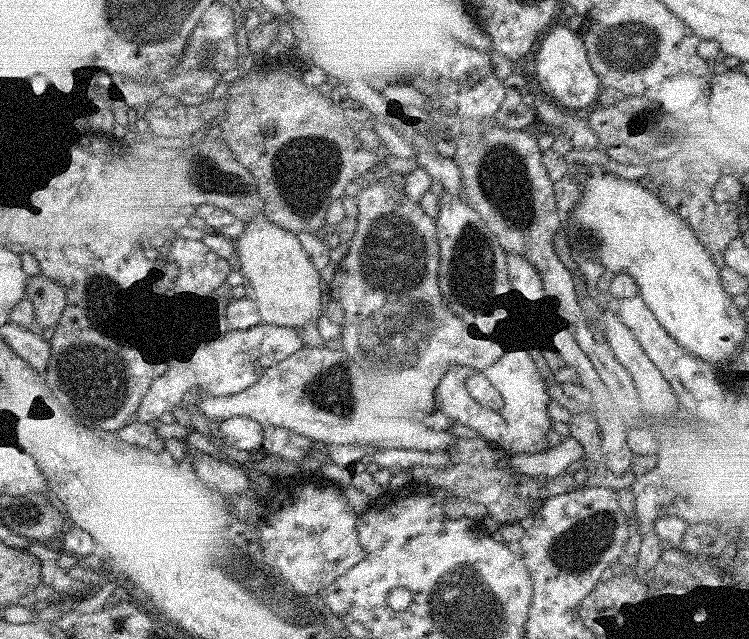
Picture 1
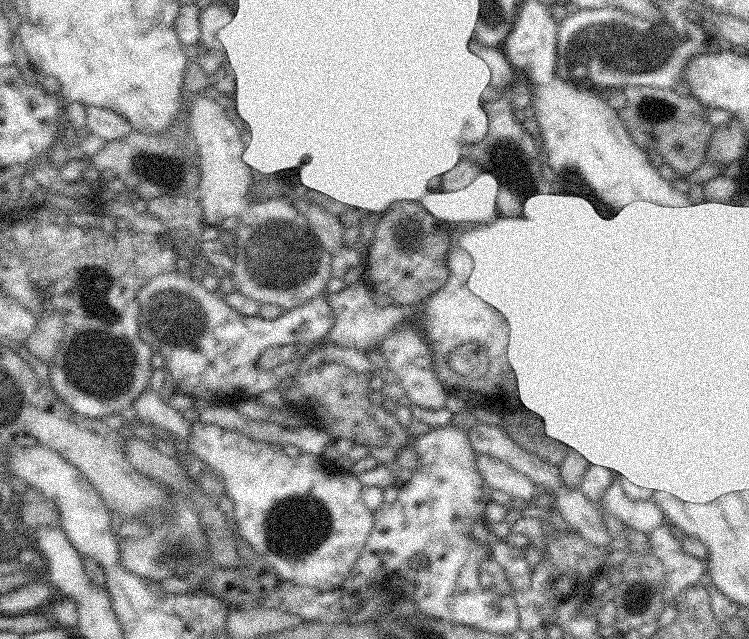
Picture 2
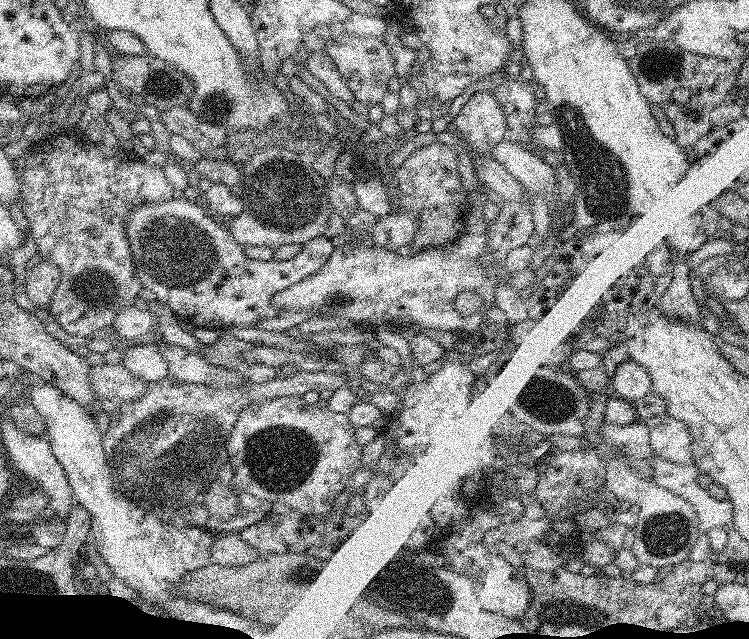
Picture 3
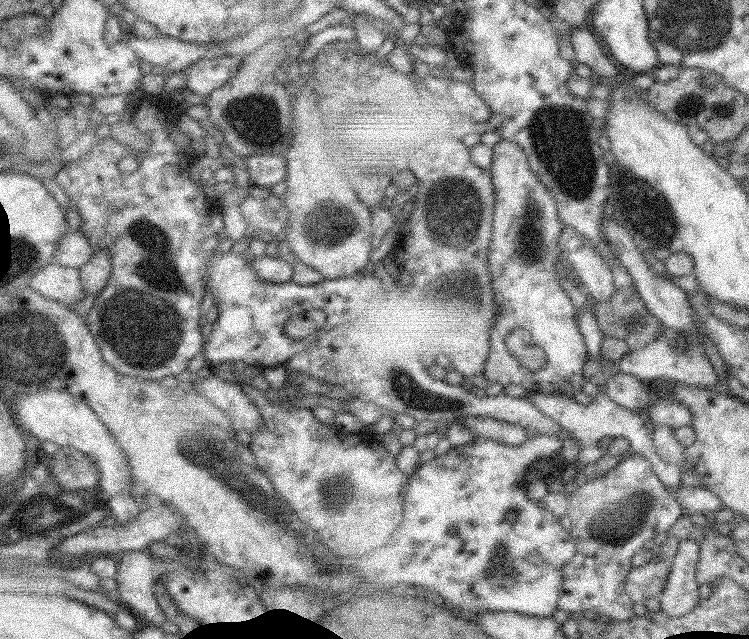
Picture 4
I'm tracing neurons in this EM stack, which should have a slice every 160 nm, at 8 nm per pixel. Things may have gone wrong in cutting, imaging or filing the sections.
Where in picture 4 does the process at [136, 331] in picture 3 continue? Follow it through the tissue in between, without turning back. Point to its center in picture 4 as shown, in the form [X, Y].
[246, 417]

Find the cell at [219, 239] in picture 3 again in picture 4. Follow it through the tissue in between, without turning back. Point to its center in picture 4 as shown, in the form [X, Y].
[253, 315]

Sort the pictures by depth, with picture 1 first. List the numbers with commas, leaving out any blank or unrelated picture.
1, 4, 2, 3

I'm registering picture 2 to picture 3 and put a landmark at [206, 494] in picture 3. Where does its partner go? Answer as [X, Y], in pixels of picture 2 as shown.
[220, 564]

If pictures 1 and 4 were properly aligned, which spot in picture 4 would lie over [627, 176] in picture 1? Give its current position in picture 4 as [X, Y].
[688, 149]

